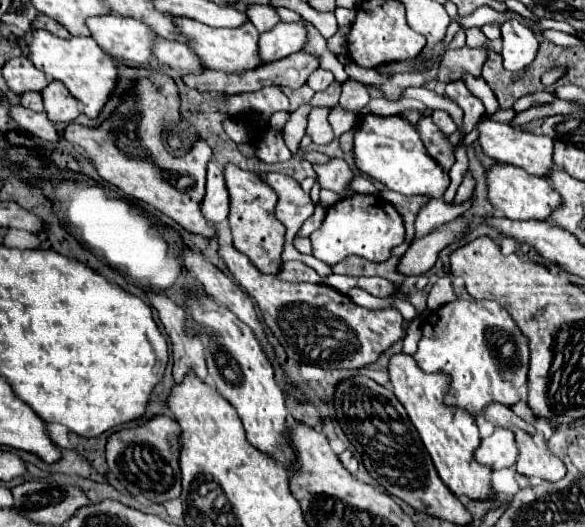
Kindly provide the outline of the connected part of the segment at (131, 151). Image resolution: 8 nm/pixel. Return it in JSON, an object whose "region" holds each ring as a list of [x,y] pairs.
{"region":[[[139,69],[139,73],[145,77],[137,81],[135,95],[127,95],[111,119],[97,129],[69,123],[63,137],[89,153],[101,179],[119,187],[125,195],[153,205],[185,231],[213,239],[217,231],[201,213],[201,201],[205,197],[205,167],[211,159],[211,149],[199,139],[187,155],[175,157],[163,145],[167,127],[173,127],[179,121],[181,97],[171,77],[153,73],[151,69]]]}

